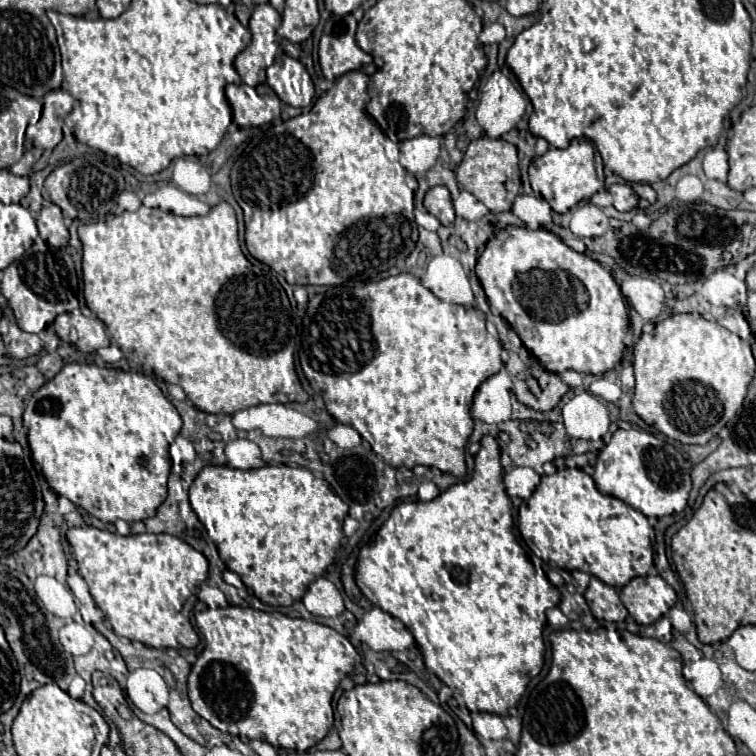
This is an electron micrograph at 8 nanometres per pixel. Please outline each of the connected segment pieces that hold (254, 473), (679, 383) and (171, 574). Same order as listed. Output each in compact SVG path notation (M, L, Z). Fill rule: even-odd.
M206 466L190 486L190 504L206 526L212 542L216 544L222 562L228 570L240 574L242 582L270 606L292 606L302 598L306 586L322 576L332 564L336 548L344 538L342 522L348 506L332 492L328 482L300 466L260 466L238 470L232 466Z
M698 312L674 314L656 324L650 334L642 334L634 344L636 388L632 396L634 412L650 426L682 444L708 444L718 430L734 418L742 406L748 384L754 378L754 356L750 344L718 322L704 320Z
M94 526L70 528L66 534L86 580L96 606L104 612L118 636L128 640L138 640L152 648L194 648L198 644L198 634L190 624L190 610L196 602L196 590L208 576L208 560L196 552L192 546L170 534L134 534L118 536L108 530L98 530Z

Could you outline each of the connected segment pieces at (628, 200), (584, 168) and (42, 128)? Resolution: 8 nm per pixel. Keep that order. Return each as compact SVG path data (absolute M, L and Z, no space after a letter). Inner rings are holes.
M612 184L608 188L608 192L612 194L614 208L618 212L630 212L630 210L634 210L636 204L638 204L638 200L640 200L628 184Z
M576 138L564 150L550 148L544 156L534 158L528 168L531 187L542 194L542 198L552 206L554 212L568 212L580 200L590 200L598 190L604 188L604 182L596 174L596 162L603 163L599 152L595 150L594 164L594 146L590 140Z
M52 90L44 96L42 118L26 129L26 137L36 148L52 150L62 140L62 124L74 106L74 98L66 90Z

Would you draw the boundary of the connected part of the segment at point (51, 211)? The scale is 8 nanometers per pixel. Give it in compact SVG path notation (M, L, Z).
M46 202L40 216L38 216L38 232L42 236L42 240L52 246L52 248L60 248L68 244L68 228L64 226L64 218L62 212L56 204Z

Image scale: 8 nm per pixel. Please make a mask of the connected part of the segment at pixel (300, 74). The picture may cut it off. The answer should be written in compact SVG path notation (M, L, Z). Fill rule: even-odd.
M282 54L266 72L268 86L278 94L282 102L298 108L304 108L312 102L314 98L312 78L298 60Z

